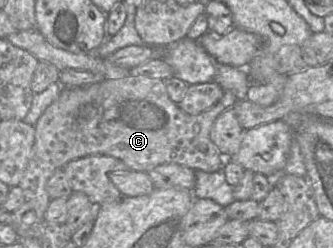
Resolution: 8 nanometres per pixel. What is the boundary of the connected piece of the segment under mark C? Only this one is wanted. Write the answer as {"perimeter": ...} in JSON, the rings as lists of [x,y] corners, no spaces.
{"perimeter":[[[129,75],[128,77],[125,77],[123,79],[104,80],[100,85],[93,87],[64,88],[57,100],[45,110],[45,112],[39,118],[38,122],[35,124],[35,143],[31,153],[31,159],[29,160],[28,167],[26,169],[24,177],[19,184],[19,187],[23,189],[26,196],[26,201],[31,199],[33,201],[37,201],[37,203],[40,204],[40,209],[42,210],[42,212],[44,212],[47,210],[48,205],[51,201],[46,191],[46,183],[53,175],[53,173],[57,169],[63,168],[70,161],[91,155],[107,155],[115,157],[123,161],[130,170],[145,173],[148,173],[156,166],[171,163],[185,166],[187,168],[193,169],[194,171],[202,170],[205,172],[216,172],[223,170],[226,158],[219,152],[217,146],[211,140],[211,128],[217,117],[226,109],[233,107],[237,101],[238,100],[236,96],[232,92],[225,91],[223,97],[214,106],[200,114],[190,115],[182,111],[179,105],[170,99],[166,89],[165,80],[153,79],[145,76]]]}

